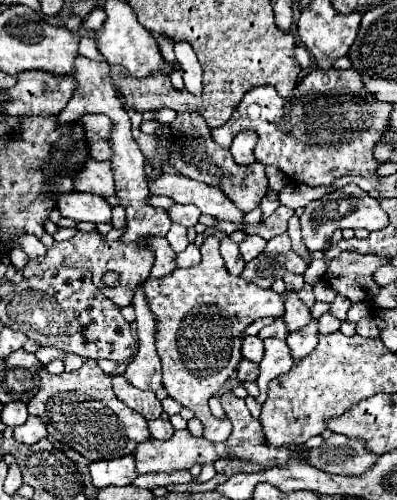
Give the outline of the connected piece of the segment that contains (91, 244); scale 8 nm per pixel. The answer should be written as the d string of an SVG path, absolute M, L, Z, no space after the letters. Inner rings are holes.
M97 230L87 232L87 234L77 232L73 238L69 238L65 242L53 244L47 250L47 254L37 260L37 264L33 268L23 268L23 276L25 278L37 276L37 274L41 274L41 270L57 268L57 266L89 268L89 270L93 270L93 282L95 282L95 286L99 286L119 308L123 308L123 306L131 304L137 286L143 284L149 278L151 266L155 262L155 252L151 248L147 248L145 242L147 242L147 238L139 238L137 242L107 242ZM107 270L119 274L119 282L115 286L111 286L111 288L103 284L103 276L105 276Z

